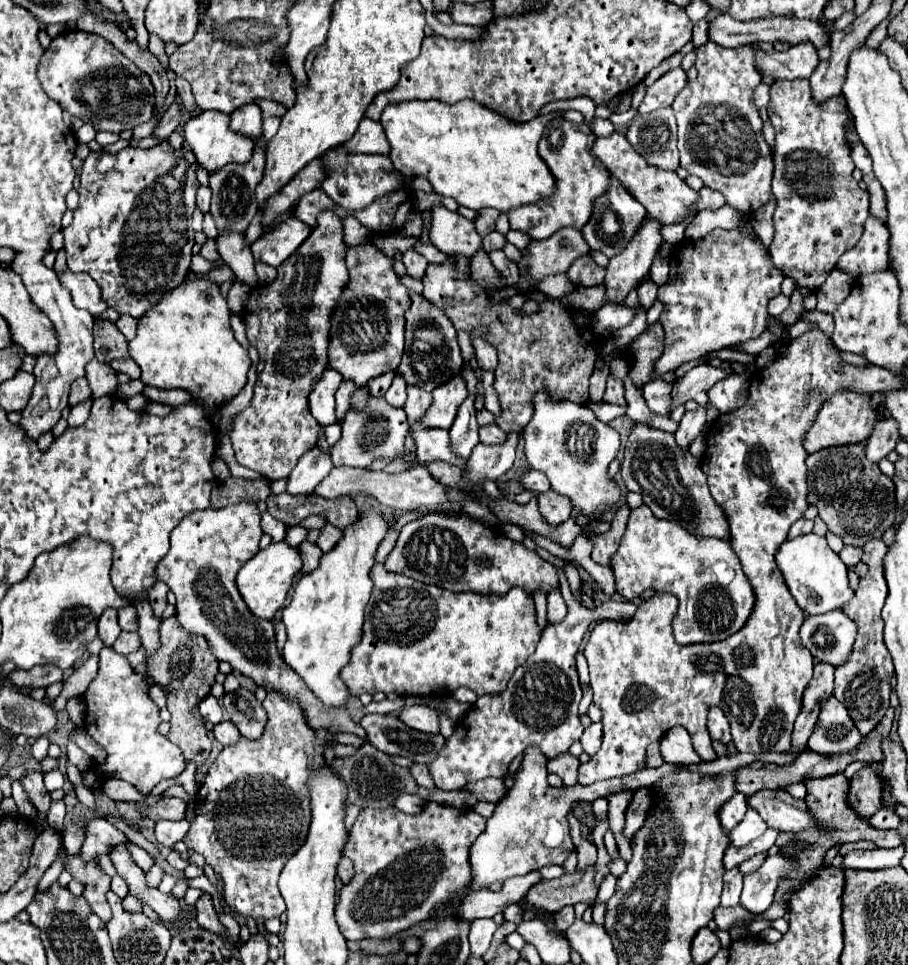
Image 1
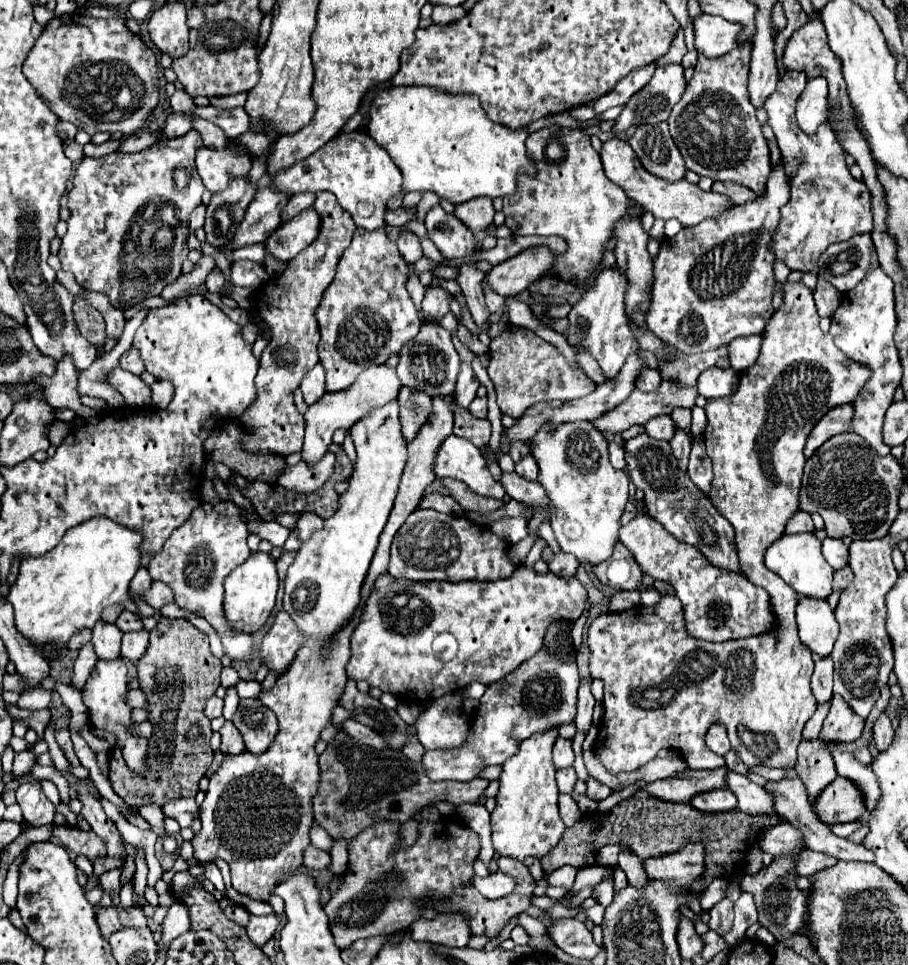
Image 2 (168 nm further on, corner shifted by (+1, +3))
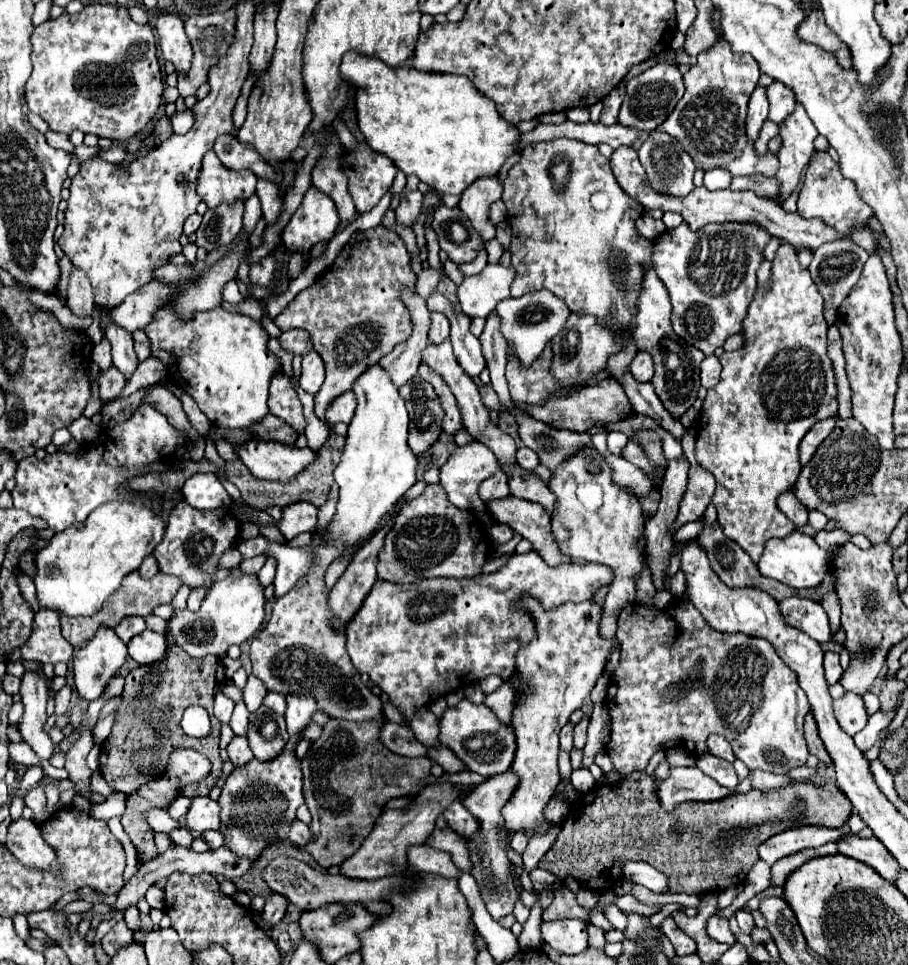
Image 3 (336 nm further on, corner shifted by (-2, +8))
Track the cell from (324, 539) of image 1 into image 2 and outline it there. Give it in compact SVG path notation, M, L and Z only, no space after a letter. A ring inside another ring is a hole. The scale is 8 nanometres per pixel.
M301 513L299 517L299 523L297 523L297 529L299 529L299 539L305 541L309 539L309 535L313 535L313 531L319 531L323 527L323 519L319 515L313 515L313 513Z

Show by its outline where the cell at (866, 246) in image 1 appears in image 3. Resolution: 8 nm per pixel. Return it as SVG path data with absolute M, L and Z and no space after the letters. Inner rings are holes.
M848 240L828 242L826 246L820 246L814 252L814 258L812 258L812 264L810 264L808 270L812 274L812 280L818 288L818 292L824 298L824 318L826 318L828 326L832 326L836 322L838 308L844 302L844 298L850 294L850 290L856 286L866 260L868 260L868 252L864 252L864 248L860 248L860 246L856 246L854 242L848 242Z

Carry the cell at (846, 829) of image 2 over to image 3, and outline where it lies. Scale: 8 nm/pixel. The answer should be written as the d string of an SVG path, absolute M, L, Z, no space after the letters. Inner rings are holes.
M802 826L802 828L786 830L782 834L768 838L768 842L760 846L760 860L772 866L776 860L784 856L796 854L806 848L822 846L830 840L838 840L842 834L844 834L842 828L834 830L834 828L822 828L822 826Z

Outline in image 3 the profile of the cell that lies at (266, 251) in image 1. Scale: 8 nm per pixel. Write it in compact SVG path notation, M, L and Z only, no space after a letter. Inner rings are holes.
M310 186L300 208L282 230L282 242L286 248L308 252L314 244L330 240L340 224L342 220L332 198Z

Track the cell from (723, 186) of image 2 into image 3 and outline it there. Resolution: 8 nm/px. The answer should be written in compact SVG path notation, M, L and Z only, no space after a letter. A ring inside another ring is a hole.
M750 174L734 178L730 190L752 190L758 196L776 200L776 194L780 194L780 182L776 182L776 178L768 178L762 174Z

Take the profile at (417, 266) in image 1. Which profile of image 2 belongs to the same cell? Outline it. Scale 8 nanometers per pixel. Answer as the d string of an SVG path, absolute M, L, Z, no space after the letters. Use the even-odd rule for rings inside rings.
M405 231L405 233L401 235L401 239L397 241L397 247L399 247L401 257L403 257L407 263L415 263L417 259L423 257L423 253L421 253L421 245L419 245L419 239L417 239L415 233Z

